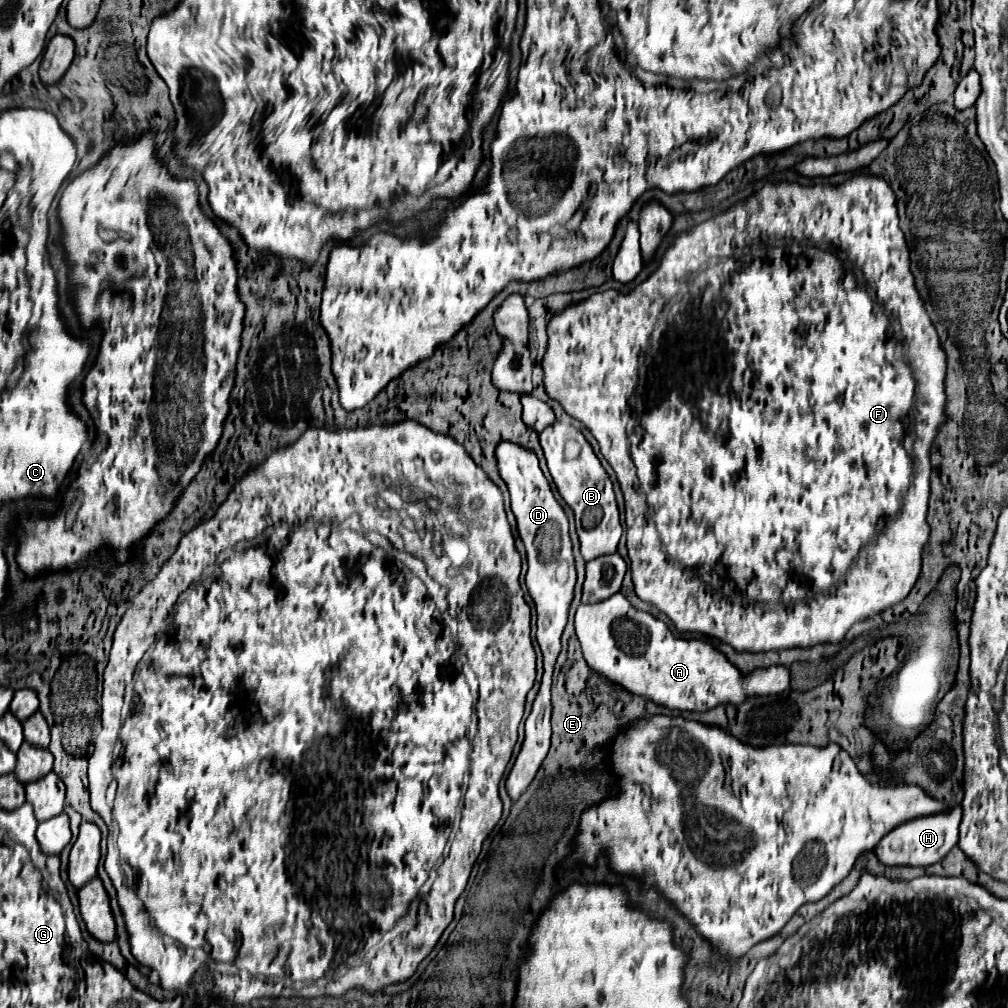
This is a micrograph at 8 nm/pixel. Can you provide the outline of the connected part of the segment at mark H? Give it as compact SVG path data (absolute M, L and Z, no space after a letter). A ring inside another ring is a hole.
M956 807L952 811L946 813L936 813L936 815L924 815L924 817L916 817L892 829L874 849L876 857L884 863L884 865L912 865L912 867L920 867L920 865L932 865L940 859L944 859L948 855L948 851L956 845L959 839L960 817L962 817L962 809Z

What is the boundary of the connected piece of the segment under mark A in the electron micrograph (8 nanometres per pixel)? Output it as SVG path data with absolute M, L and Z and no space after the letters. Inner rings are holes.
M614 593L600 603L580 605L576 611L576 635L592 671L634 695L670 709L706 711L722 703L740 705L752 695L778 695L790 685L788 667L772 665L742 673L710 641L674 637L664 621L634 609L622 593Z

